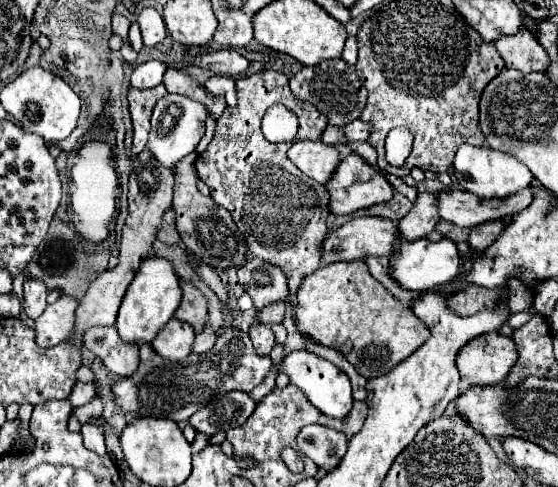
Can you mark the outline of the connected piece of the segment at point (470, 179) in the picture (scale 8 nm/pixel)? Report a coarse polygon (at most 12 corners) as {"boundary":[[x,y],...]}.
{"boundary":[[461,145],[455,177],[481,199],[503,199],[531,185],[513,155]]}

